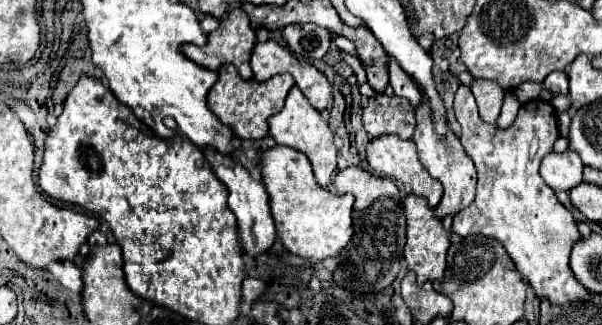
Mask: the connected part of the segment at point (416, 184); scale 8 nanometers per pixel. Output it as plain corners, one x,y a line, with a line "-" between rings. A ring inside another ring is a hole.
380,136
368,144
368,164
376,176
388,176
392,180
398,180
402,184
408,184
414,194
424,196
428,200
430,208
436,208
440,202
442,186
436,178
428,174
428,170
420,164
416,154
416,144
412,140
402,140
398,136

